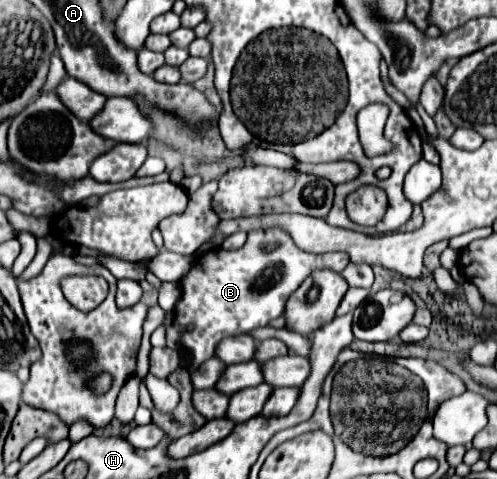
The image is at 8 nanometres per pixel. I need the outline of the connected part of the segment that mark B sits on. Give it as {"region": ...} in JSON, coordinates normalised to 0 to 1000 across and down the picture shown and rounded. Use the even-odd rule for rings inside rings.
{"region":[[[565,476],[505,480],[489,522],[429,518],[412,526],[364,585],[364,622],[352,639],[348,668],[348,676],[364,685],[364,727],[380,735],[380,777],[392,777],[400,760],[429,747],[433,727],[449,706],[497,697],[561,664],[577,622],[634,559],[646,559],[646,551],[686,568],[702,551],[702,534],[694,526],[618,530],[602,522],[586,493]],[[537,505],[561,505],[561,518],[553,526],[529,526],[525,514]],[[384,672],[392,685],[380,693],[376,681]]]}

